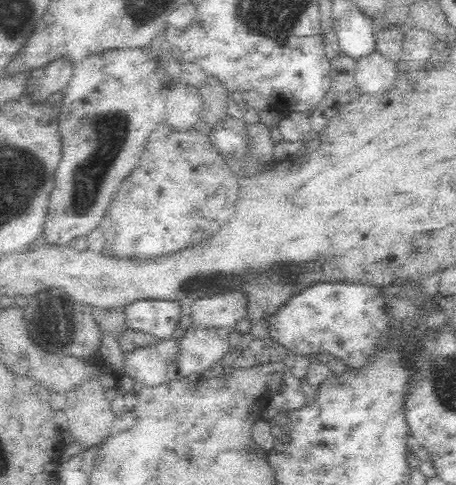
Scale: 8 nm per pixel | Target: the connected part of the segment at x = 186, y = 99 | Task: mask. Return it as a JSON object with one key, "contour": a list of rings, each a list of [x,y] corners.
{"contour":[[[175,82],[167,96],[167,122],[173,128],[189,128],[201,122],[203,102],[200,90],[191,86],[193,82]]]}

